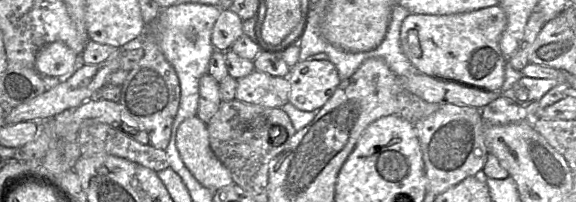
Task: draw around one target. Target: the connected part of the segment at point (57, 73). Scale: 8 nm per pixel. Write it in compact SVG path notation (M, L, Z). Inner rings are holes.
M53 42L39 50L35 69L41 76L63 79L72 74L80 63L80 56L63 42Z

